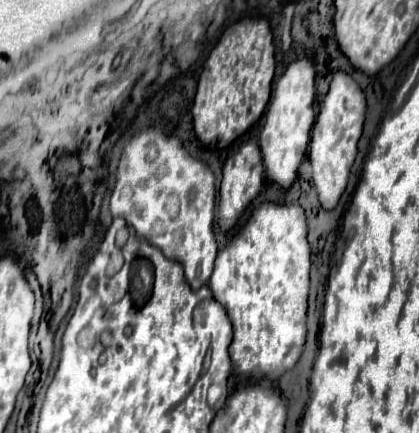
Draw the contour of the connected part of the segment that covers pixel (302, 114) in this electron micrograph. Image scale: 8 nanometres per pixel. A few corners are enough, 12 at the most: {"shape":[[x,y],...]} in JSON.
{"shape":[[314,64],[286,66],[264,114],[270,180],[290,188],[316,120]]}

